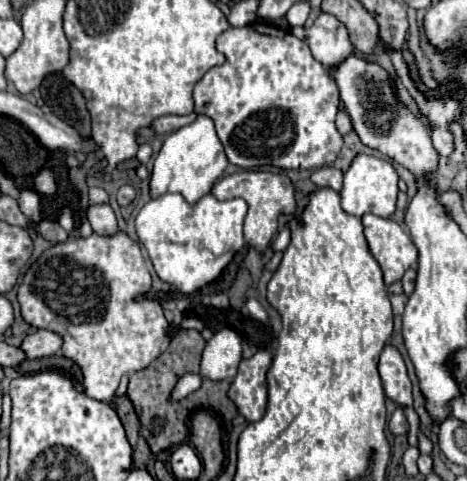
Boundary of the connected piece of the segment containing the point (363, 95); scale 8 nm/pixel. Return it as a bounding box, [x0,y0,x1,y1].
[333,55,439,175]

